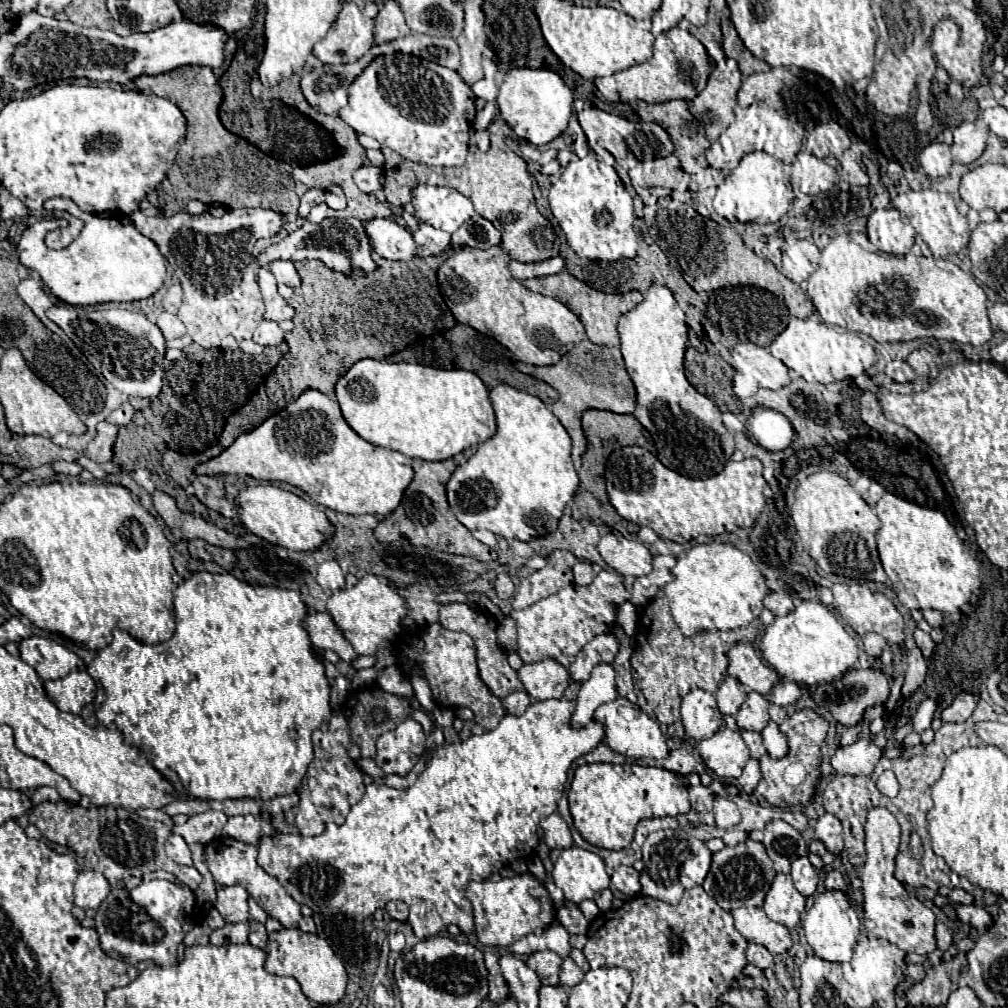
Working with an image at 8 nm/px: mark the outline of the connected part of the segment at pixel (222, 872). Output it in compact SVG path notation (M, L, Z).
M220 838L220 840L210 842L204 848L204 854L206 854L206 866L218 884L222 884L222 886L232 886L232 884L244 886L248 890L248 894L268 912L268 916L276 918L284 928L296 928L298 926L298 922L302 920L302 914L298 910L298 902L284 890L284 886L276 878L268 876L258 866L256 861L258 848L256 846L234 840L234 838Z

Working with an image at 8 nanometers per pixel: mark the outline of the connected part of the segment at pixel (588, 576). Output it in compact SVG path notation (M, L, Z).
M578 562L578 564L574 566L574 582L576 582L578 586L588 586L588 584L594 580L594 576L596 576L596 572L592 570L590 564Z

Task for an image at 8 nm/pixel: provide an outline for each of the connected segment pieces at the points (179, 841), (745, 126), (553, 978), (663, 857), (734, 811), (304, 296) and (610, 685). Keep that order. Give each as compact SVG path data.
M170 834L168 842L166 842L166 856L182 866L192 866L192 856L188 850L188 844L184 842L182 836L178 834Z
M754 102L748 108L738 108L736 122L730 124L728 130L720 136L718 142L722 146L724 156L720 156L718 160L714 160L714 156L712 156L708 160L714 168L732 170L738 166L738 162L742 160L744 154L754 152L754 150L762 150L784 164L792 164L800 146L802 146L802 138L804 138L804 128L796 118L784 118L774 108L770 108L766 102Z
M550 950L534 952L534 954L530 954L526 964L538 974L538 978L544 986L558 986L560 984L558 970L560 970L562 958L556 952L550 952Z
M660 830L646 838L644 842L644 870L640 872L642 894L650 898L658 898L668 904L678 904L684 890L702 884L710 870L712 852L706 844L684 830Z
M718 798L718 818L716 818L718 828L728 830L728 828L734 828L738 822L740 822L740 812L736 804L728 798Z
M374 254L374 260L378 264L376 272L364 274L362 270L354 270L352 276L334 272L318 260L296 262L296 270L302 276L302 286L298 290L294 290L292 298L288 299L287 303L295 311L293 318L295 328L292 331L306 331L306 342L299 338L292 340L292 343L288 345L288 354L284 354L280 358L278 366L274 368L276 377L274 374L266 377L280 380L287 402L296 400L306 390L318 390L332 398L334 384L338 382L338 378L342 378L348 372L348 368L354 362L364 360L364 358L382 360L390 354L404 350L408 346L408 330L412 330L416 334L432 336L436 332L436 326L438 326L438 330L446 330L456 324L450 310L446 306L442 306L444 298L442 298L442 294L438 290L438 282L436 282L436 270L438 270L440 262L444 260L444 254L428 256L428 258L414 256L408 262L392 262L392 260L386 260L386 258L380 258Z
M598 664L592 670L590 678L578 690L576 708L570 718L570 726L572 728L586 726L592 720L594 710L604 702L612 702L616 696L618 690L616 690L614 668L610 664Z

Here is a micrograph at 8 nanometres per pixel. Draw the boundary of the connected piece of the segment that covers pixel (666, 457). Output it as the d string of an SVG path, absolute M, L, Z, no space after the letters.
M652 284L644 302L620 318L620 350L638 394L634 416L650 432L658 448L658 460L682 476L710 478L722 472L732 458L734 438L724 428L722 412L716 404L696 392L686 380L684 352L688 347L688 326L684 320L686 316L672 292L666 286Z

